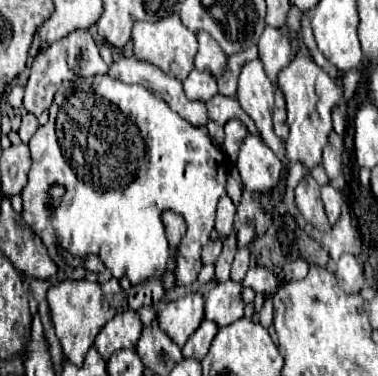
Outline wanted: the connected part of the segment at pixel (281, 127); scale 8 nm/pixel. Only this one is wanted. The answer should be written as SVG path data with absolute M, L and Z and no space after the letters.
M277 89L275 91L275 113L273 113L273 127L275 127L275 133L281 141L287 139L289 135L289 125L287 125L287 111L285 111L285 99L283 99L283 93Z

